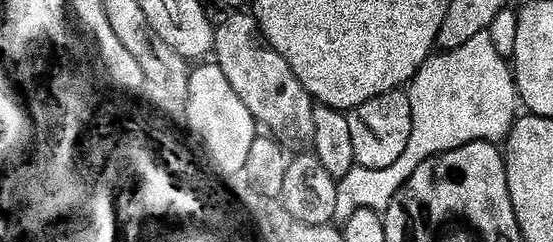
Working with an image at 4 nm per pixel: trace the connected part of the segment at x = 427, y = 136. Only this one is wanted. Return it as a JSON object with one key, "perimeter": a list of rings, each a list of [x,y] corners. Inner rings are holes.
{"perimeter":[[[488,31],[472,37],[465,45],[460,45],[454,51],[434,53],[428,61],[417,71],[417,76],[408,84],[407,94],[411,101],[411,141],[407,141],[407,149],[403,149],[403,157],[395,161],[387,169],[367,169],[366,167],[353,167],[347,177],[337,180],[335,193],[335,220],[343,225],[351,221],[351,217],[360,211],[380,211],[382,213],[391,205],[391,201],[403,189],[405,182],[423,165],[423,161],[434,159],[448,151],[459,149],[463,145],[472,143],[500,144],[508,140],[509,132],[518,118],[519,96],[517,94],[517,81],[513,77],[513,68],[510,60],[499,57],[495,44],[491,42]]]}

